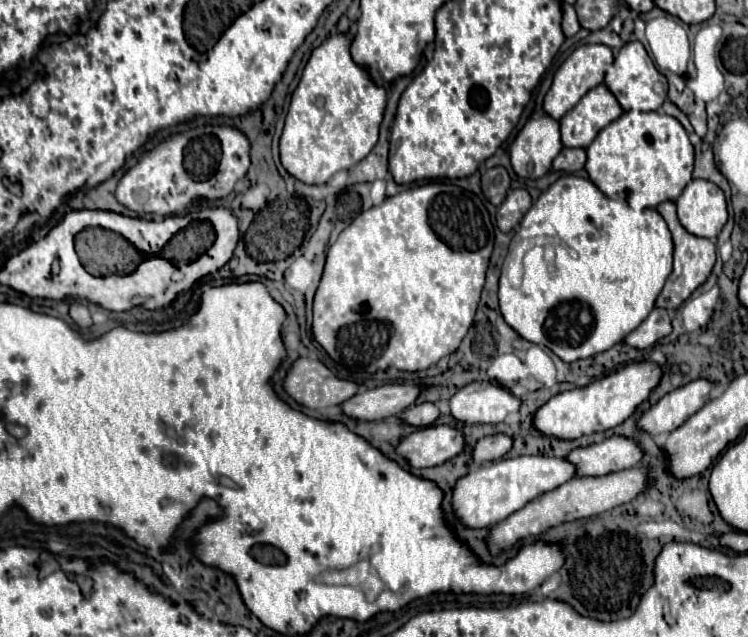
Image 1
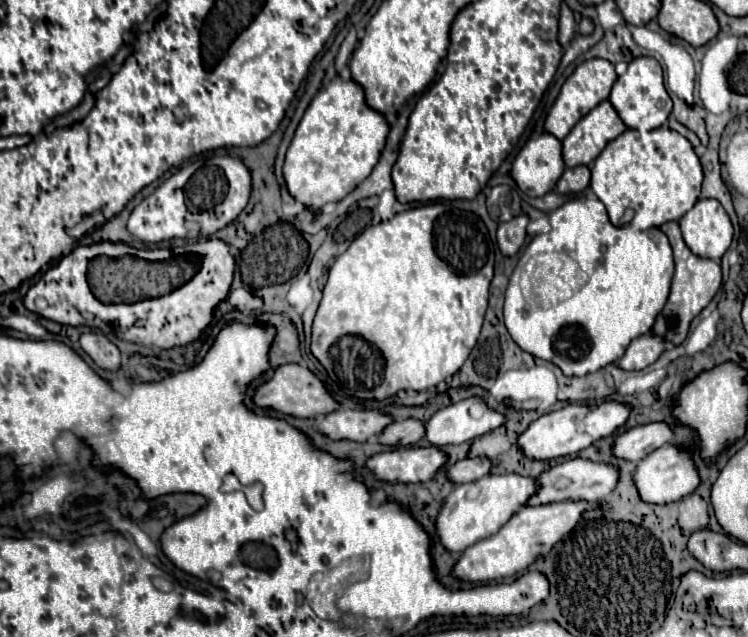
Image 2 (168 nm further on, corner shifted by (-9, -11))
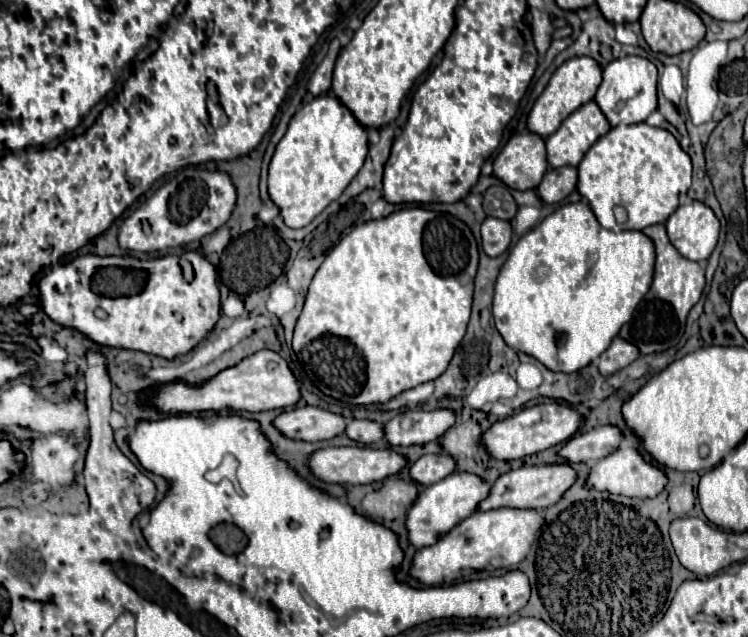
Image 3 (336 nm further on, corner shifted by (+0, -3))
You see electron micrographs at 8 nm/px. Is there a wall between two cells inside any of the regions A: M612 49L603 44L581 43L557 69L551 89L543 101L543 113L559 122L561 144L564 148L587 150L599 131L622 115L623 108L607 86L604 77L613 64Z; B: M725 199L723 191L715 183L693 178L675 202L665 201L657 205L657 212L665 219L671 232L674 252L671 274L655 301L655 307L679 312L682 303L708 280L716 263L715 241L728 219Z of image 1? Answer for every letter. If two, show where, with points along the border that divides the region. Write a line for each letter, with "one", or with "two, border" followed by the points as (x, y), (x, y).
A: two, border (603, 84), (593, 86), (558, 121)
B: two, border (674, 202), (676, 217), (689, 232), (714, 241)

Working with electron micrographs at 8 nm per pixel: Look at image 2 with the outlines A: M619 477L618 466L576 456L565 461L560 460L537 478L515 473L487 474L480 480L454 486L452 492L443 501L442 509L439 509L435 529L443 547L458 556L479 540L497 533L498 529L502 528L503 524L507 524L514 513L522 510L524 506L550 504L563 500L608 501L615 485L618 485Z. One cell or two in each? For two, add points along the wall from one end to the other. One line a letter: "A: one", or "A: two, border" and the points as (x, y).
A: two, border (537, 478), (537, 490), (527, 500), (528, 504)

